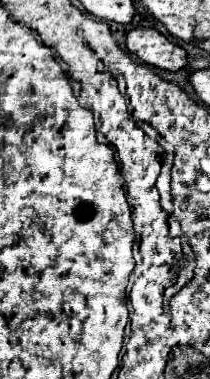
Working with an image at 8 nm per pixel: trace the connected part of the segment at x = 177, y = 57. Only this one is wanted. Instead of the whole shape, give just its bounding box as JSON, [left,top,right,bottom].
[126,26,186,72]

